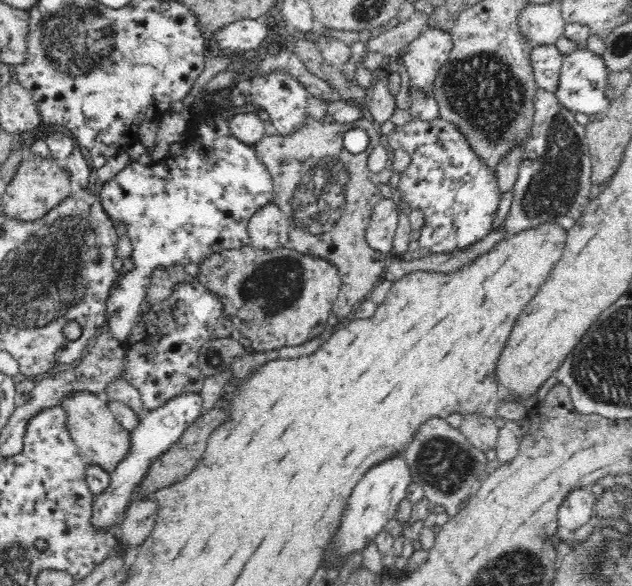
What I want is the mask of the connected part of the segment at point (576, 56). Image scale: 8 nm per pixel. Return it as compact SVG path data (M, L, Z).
M586 48L575 50L564 56L558 78L558 86L553 93L558 104L561 104L569 115L582 113L584 115L603 115L609 108L605 97L608 82L608 69L603 57L588 51Z

